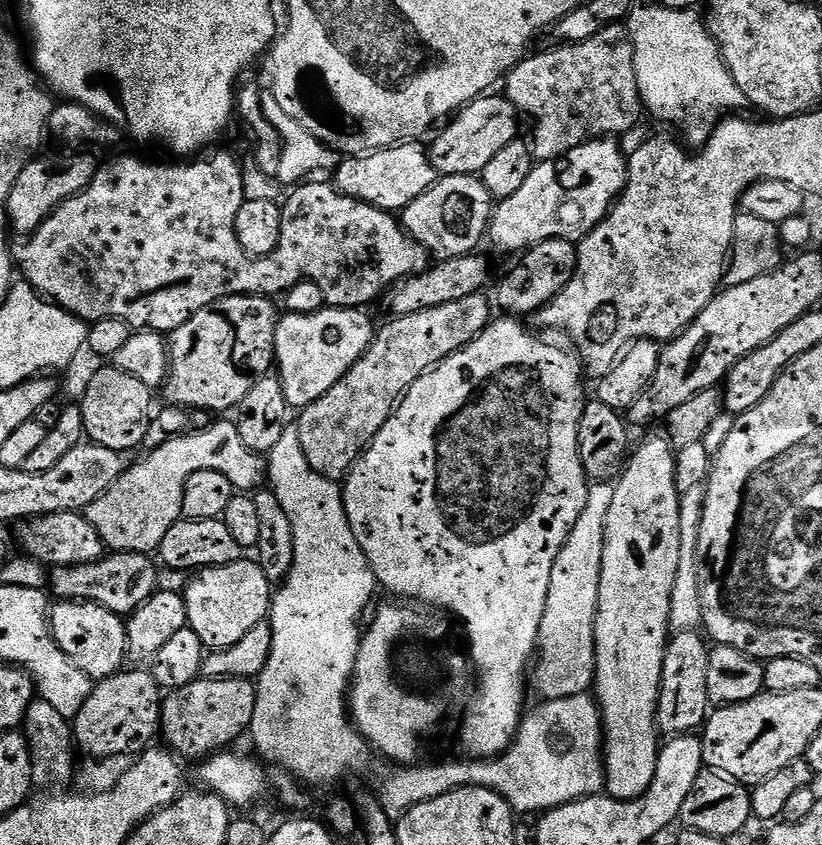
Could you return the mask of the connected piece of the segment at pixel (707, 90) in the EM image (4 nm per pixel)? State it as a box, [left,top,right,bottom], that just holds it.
[626,2,747,148]

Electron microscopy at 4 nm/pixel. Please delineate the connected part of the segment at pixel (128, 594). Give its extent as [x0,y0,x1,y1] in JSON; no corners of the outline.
[50,552,158,618]

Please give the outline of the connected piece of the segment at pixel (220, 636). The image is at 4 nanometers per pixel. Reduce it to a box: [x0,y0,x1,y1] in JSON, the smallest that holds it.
[182,558,274,650]

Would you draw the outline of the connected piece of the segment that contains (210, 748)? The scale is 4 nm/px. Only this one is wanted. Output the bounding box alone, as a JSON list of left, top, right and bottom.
[160,676,256,761]

